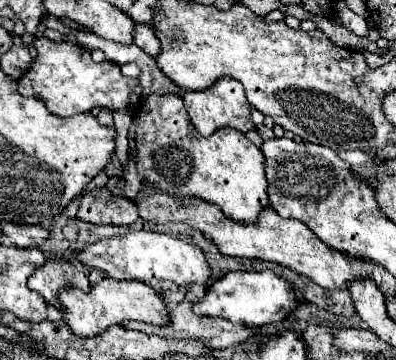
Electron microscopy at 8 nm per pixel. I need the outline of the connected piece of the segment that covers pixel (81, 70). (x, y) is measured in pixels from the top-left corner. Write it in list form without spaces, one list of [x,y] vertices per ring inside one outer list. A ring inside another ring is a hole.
[[[46,36],[34,40],[38,58],[24,78],[18,80],[18,90],[22,96],[34,96],[44,102],[44,106],[56,116],[74,116],[80,112],[90,112],[92,108],[118,110],[128,106],[128,96],[138,80],[128,78],[120,72],[114,62],[96,64],[88,50],[80,50],[72,42],[54,42]]]

